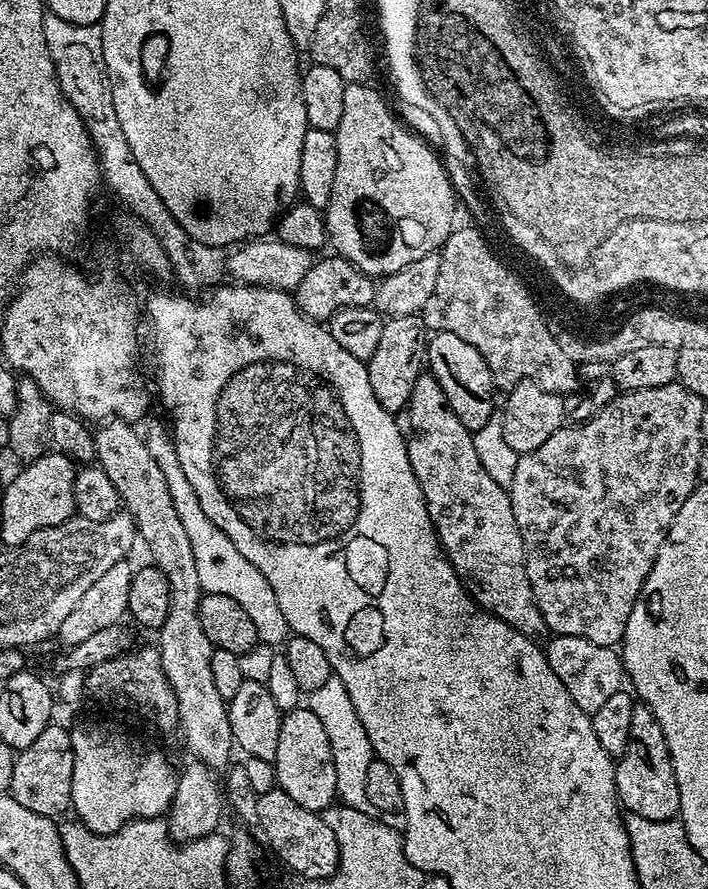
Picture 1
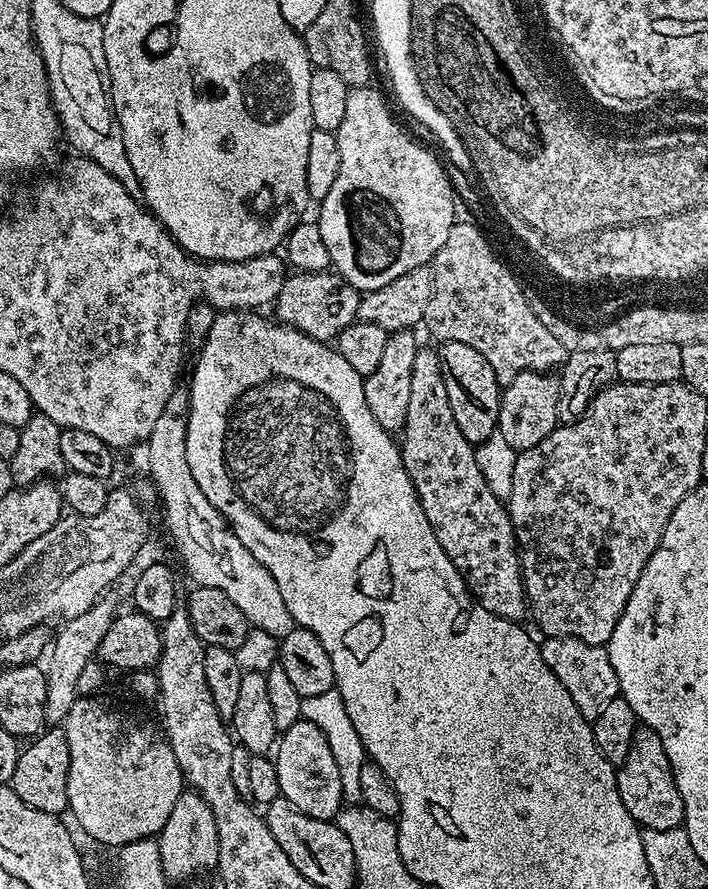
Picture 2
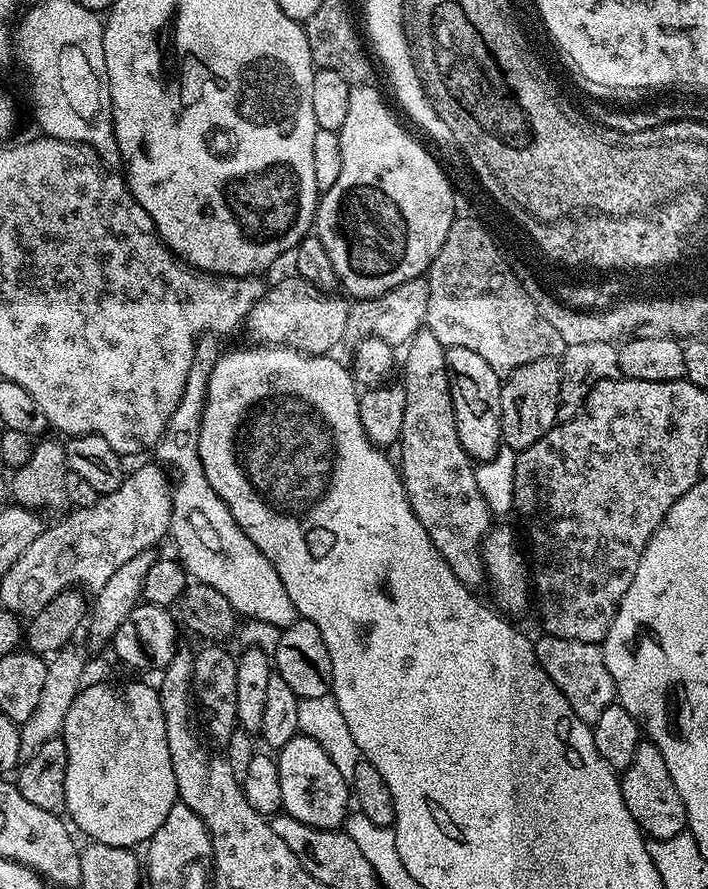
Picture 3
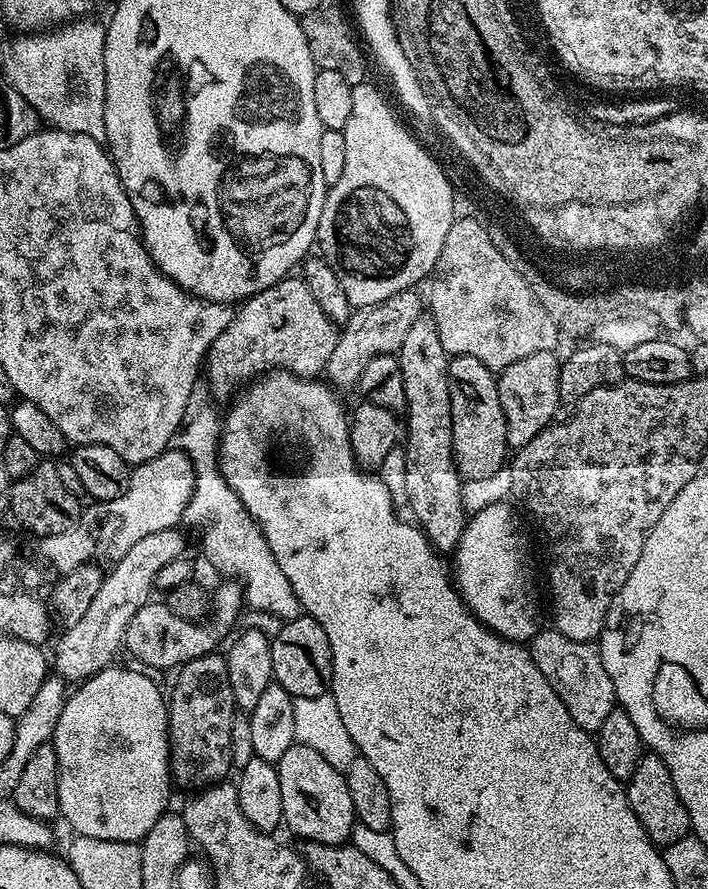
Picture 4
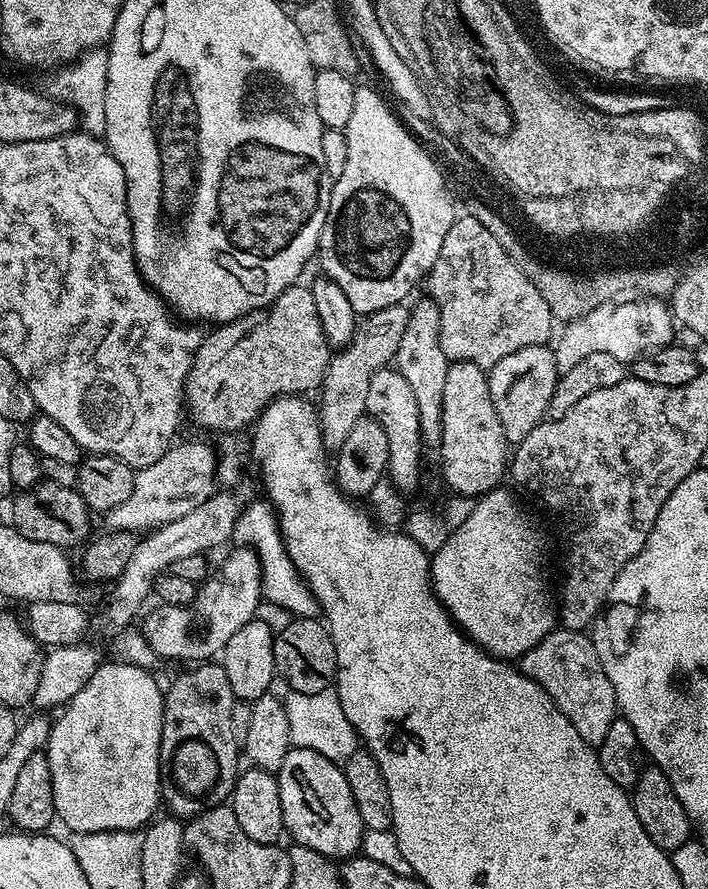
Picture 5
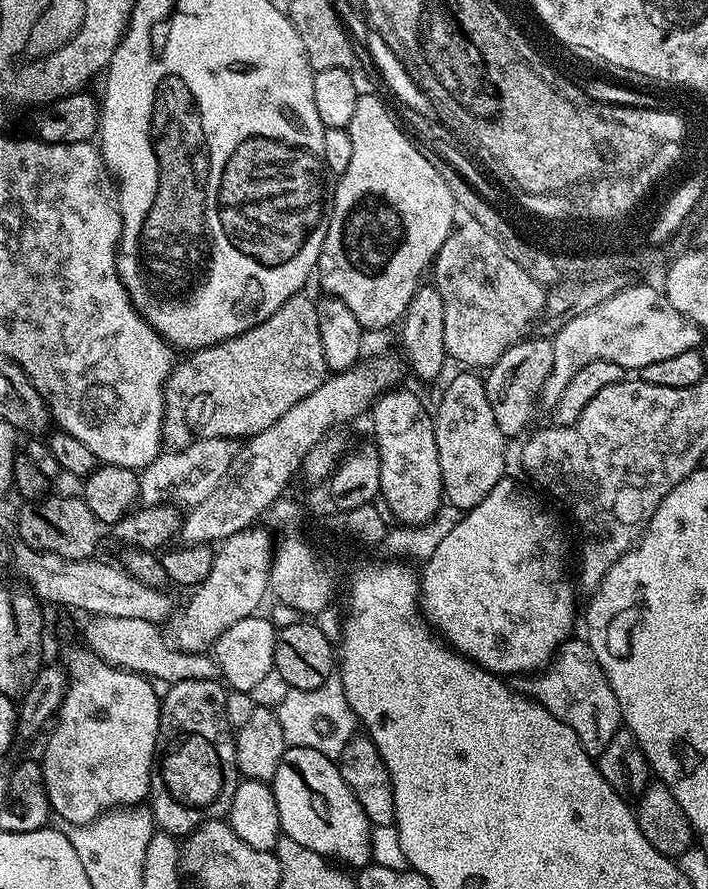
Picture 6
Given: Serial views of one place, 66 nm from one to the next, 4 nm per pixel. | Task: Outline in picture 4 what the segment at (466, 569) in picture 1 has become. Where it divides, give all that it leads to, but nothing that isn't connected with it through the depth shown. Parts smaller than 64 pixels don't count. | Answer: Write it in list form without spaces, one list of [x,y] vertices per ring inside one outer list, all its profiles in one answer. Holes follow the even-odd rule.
[[[422,314],[418,318],[418,322],[414,322],[414,326],[410,326],[409,332],[406,333],[406,338],[402,341],[402,346],[398,353],[398,359],[402,366],[402,385],[405,387],[405,404],[403,406],[403,415],[408,417],[403,418],[402,428],[406,433],[408,431],[408,437],[403,437],[402,446],[404,442],[404,496],[408,499],[408,508],[412,511],[411,519],[415,521],[421,532],[428,538],[428,543],[436,549],[437,553],[447,554],[455,553],[456,543],[462,538],[464,533],[464,525],[466,523],[466,513],[462,506],[462,490],[460,489],[462,483],[462,477],[459,470],[456,468],[456,459],[452,453],[452,415],[450,414],[450,382],[448,381],[448,362],[449,355],[446,350],[442,350],[442,342],[438,338],[438,326],[434,322],[434,318],[431,314]]]

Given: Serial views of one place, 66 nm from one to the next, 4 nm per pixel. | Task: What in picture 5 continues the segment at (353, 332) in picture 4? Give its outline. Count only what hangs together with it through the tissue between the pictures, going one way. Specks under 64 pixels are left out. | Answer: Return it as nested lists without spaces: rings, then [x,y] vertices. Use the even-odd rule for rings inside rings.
[[[401,302],[371,312],[357,323],[356,333],[351,342],[329,359],[328,369],[320,387],[318,415],[320,432],[323,434],[325,445],[328,445],[331,451],[340,450],[356,422],[365,415],[372,373],[380,368],[389,367],[395,361],[398,342],[402,342],[402,334],[406,331],[409,311],[409,305]]]

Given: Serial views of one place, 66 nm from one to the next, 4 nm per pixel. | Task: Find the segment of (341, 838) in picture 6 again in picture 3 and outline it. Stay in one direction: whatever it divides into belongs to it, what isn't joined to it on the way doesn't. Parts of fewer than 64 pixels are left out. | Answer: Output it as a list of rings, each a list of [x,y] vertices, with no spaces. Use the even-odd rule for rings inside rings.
[[[298,734],[294,738],[290,738],[290,742],[286,742],[284,748],[279,749],[278,763],[282,782],[283,811],[287,815],[298,818],[298,822],[302,822],[306,826],[339,829],[350,812],[350,784],[349,781],[342,778],[342,774],[338,774],[338,766],[334,766],[330,754],[326,754],[326,750],[322,750],[322,746],[318,742],[314,742],[314,738]]]

